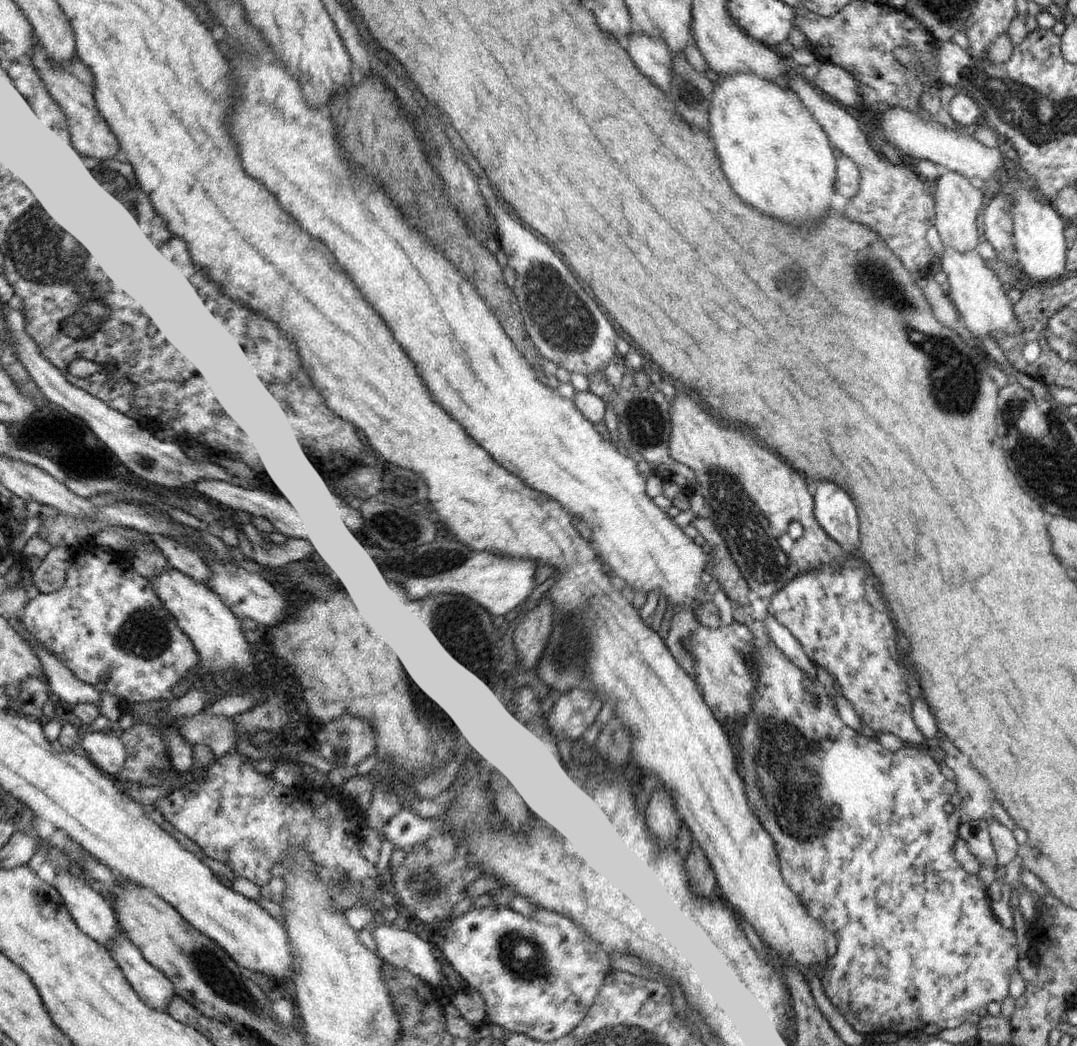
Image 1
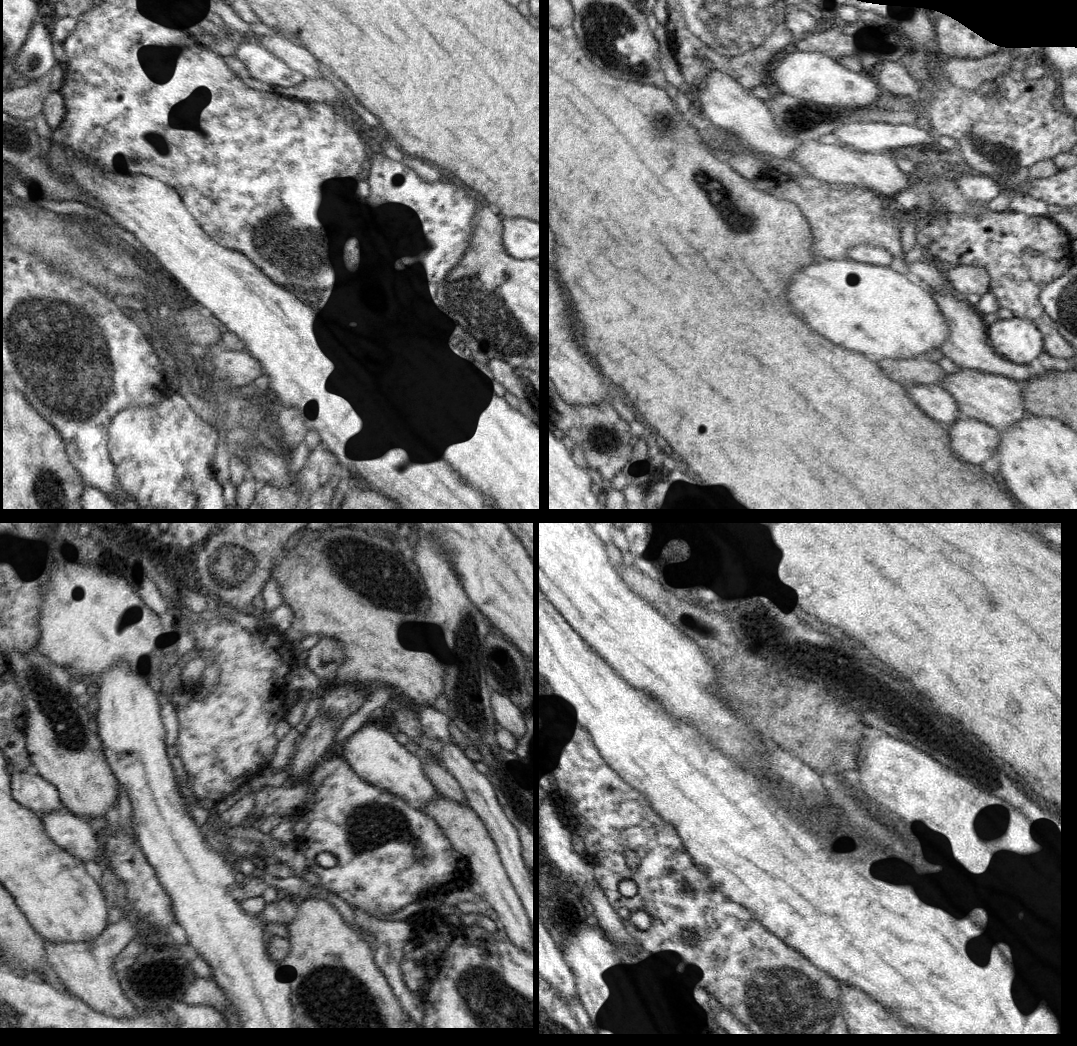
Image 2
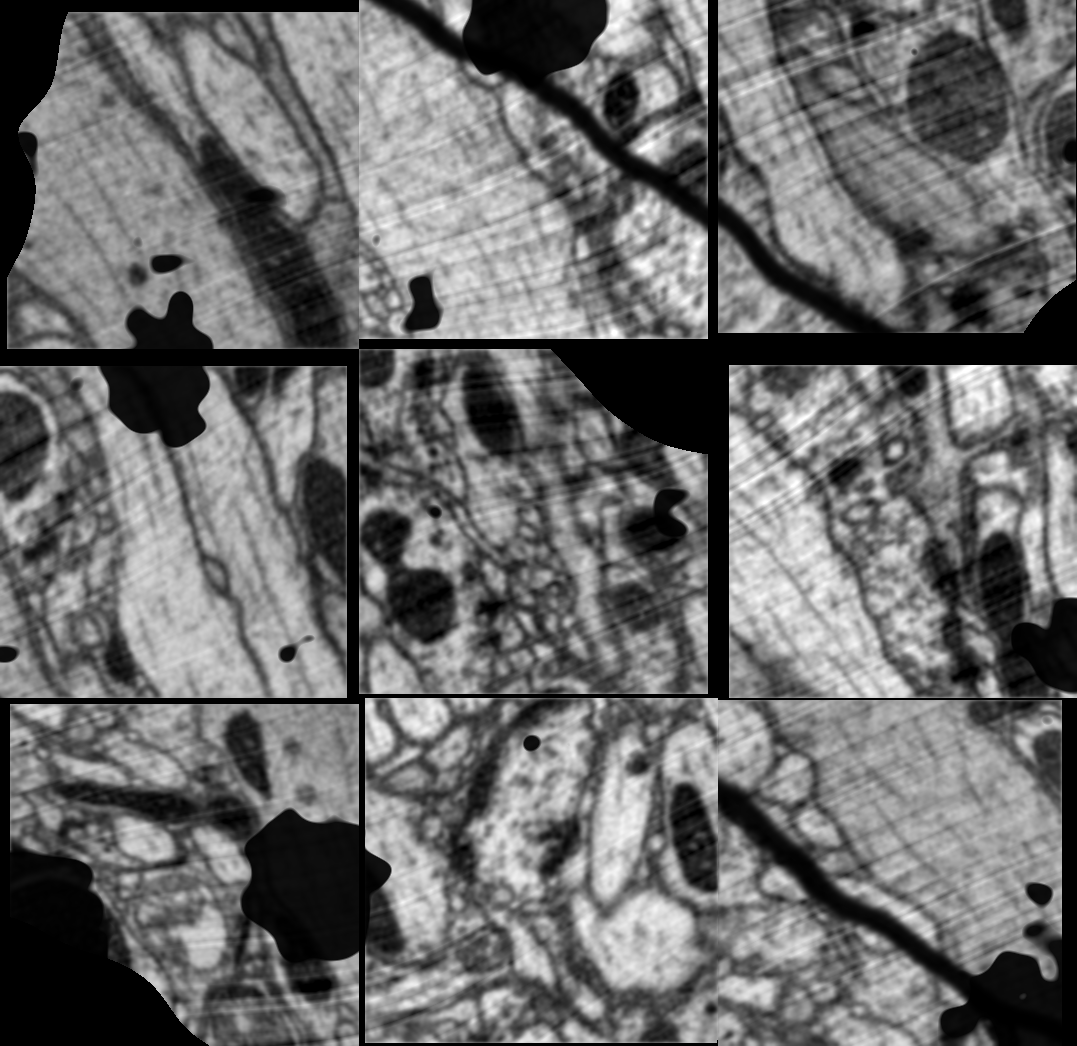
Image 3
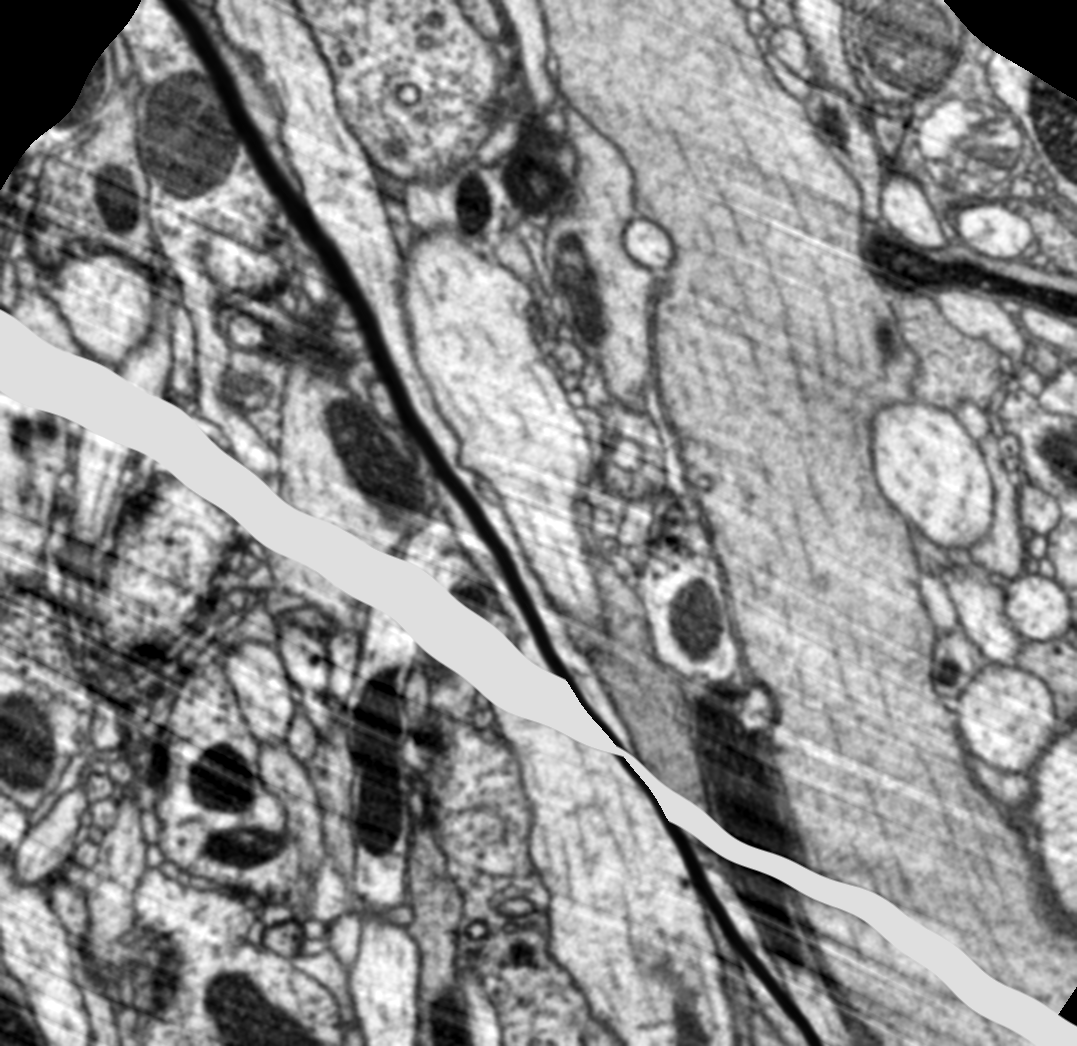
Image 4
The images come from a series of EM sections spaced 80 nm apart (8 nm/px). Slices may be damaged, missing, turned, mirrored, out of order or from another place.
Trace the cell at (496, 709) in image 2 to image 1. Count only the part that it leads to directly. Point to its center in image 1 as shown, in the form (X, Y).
(291, 523)

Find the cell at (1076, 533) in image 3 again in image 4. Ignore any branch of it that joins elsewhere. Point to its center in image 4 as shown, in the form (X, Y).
(282, 776)

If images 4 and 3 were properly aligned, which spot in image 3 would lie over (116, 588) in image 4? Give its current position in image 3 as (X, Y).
(587, 755)

